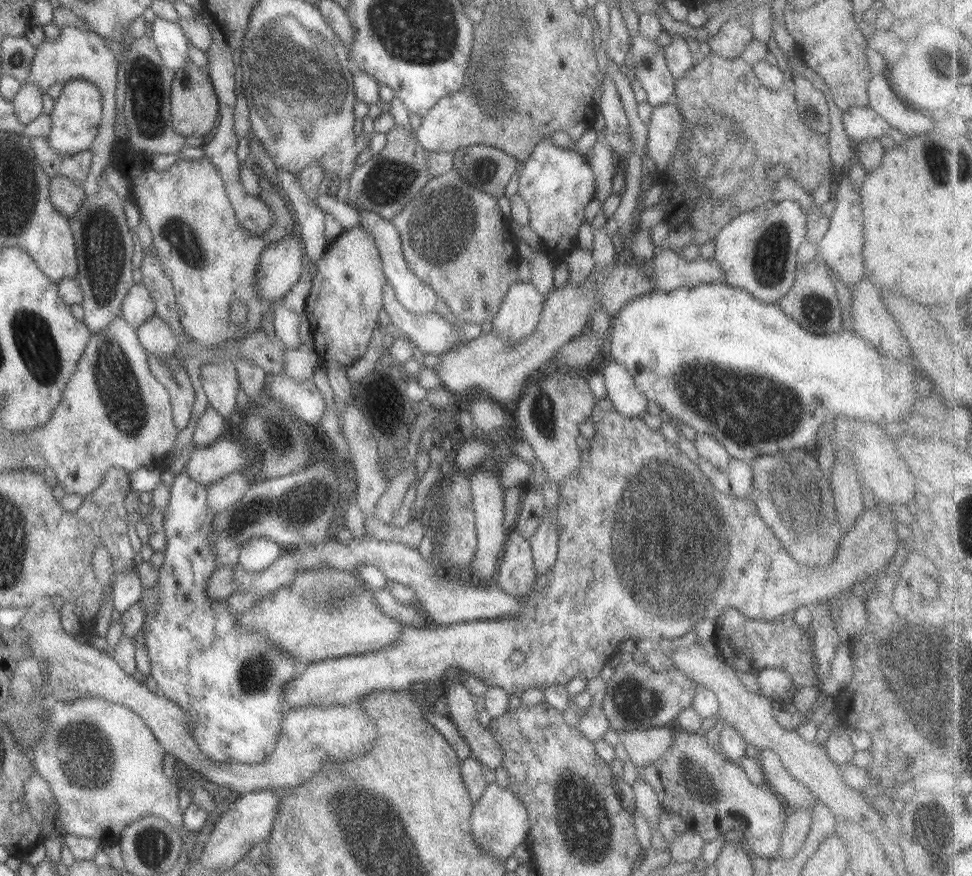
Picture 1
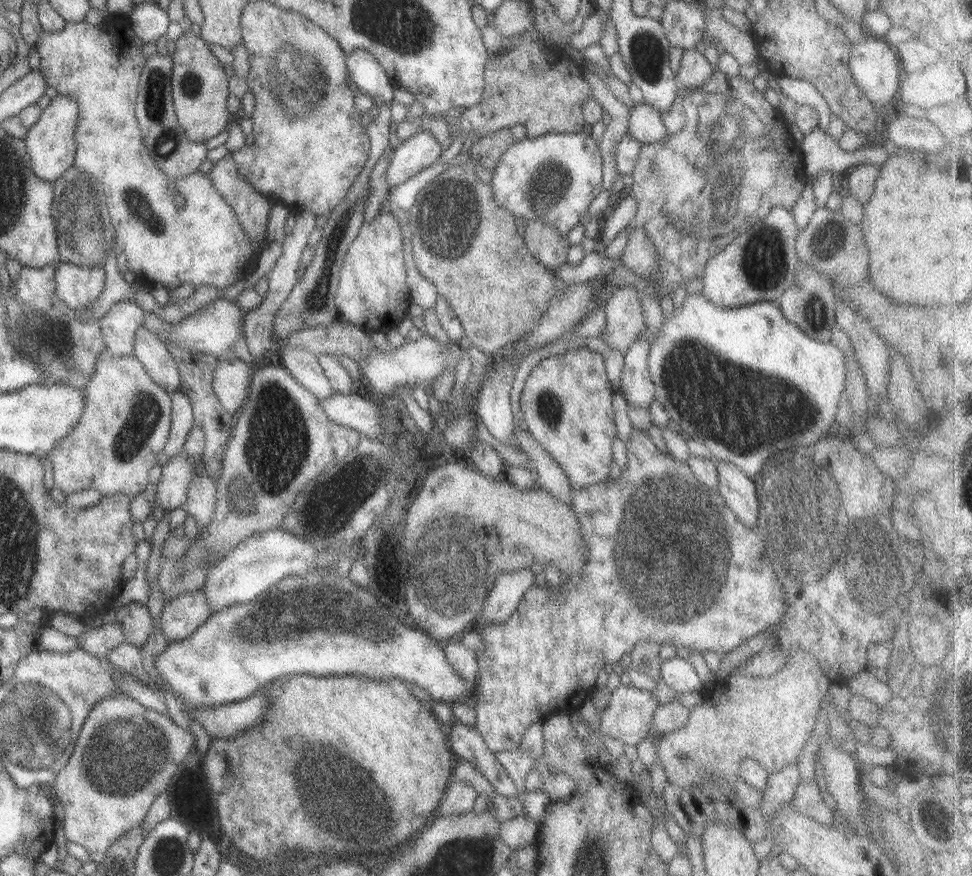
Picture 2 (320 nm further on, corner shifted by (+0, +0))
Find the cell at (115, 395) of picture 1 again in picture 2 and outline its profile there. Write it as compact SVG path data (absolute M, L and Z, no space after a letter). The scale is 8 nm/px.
M105 348L101 351L101 355L97 357L95 367L93 367L93 373L86 378L85 385L83 386L81 392L83 393L83 411L81 411L79 421L75 423L75 427L71 429L71 432L67 434L65 438L62 438L62 440L60 440L58 444L50 450L50 452L39 456L39 460L41 460L43 464L45 460L49 460L49 462L51 462L51 466L53 468L53 488L58 488L65 495L89 489L96 490L101 496L120 493L131 498L135 497L135 495L139 495L140 493L143 494L148 484L147 470L156 464L158 454L164 447L168 435L170 426L170 399L168 393L159 388L159 386L155 385L149 377L147 377L147 374L143 371L141 364L137 361L137 359L135 359L135 357L133 357L133 354L121 357L111 357Z

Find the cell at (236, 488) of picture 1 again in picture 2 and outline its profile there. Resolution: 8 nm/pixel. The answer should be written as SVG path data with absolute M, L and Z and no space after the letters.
M195 475L187 488L187 496L182 509L195 520L198 532L192 542L198 537L202 528L213 514L215 506L216 480L203 475Z

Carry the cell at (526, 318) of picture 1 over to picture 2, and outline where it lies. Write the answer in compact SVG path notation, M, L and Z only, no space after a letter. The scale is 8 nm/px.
M497 362L497 369L481 384L473 415L483 424L492 438L503 446L510 446L513 417L509 392L514 378L513 367L509 363Z

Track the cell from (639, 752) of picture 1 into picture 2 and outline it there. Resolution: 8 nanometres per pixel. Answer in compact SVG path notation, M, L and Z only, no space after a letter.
M789 654L789 662L773 676L749 676L738 670L731 672L731 676L725 678L725 686L709 688L709 698L689 711L683 727L655 738L656 758L664 770L667 783L677 788L691 788L698 784L697 779L704 773L711 778L720 778L728 788L733 788L740 779L741 758L755 760L767 773L779 772L789 764L796 764L798 752L812 735L819 702L828 694L830 686L816 660L808 654Z

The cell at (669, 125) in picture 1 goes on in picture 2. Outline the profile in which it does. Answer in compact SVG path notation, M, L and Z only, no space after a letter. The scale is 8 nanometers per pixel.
M645 103L633 104L628 110L626 134L641 145L662 140L666 130L660 112Z

